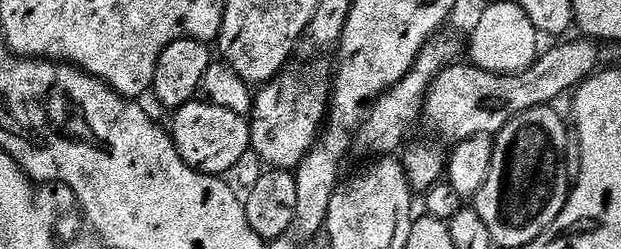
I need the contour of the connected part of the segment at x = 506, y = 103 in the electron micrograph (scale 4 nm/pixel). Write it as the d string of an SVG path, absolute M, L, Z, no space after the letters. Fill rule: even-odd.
M592 40L580 41L584 42L564 42L561 46L546 51L545 54L543 51L537 57L535 64L530 69L523 70L521 74L491 74L471 64L447 66L433 80L432 87L428 89L428 96L424 99L422 111L423 121L428 121L428 126L437 134L435 135L437 139L445 138L448 144L465 142L468 138L483 134L489 136L499 134L502 128L506 128L506 124L510 124L510 120L514 120L522 112L555 103L555 98L562 97L567 90L568 93L575 91L580 83L587 82L601 69L599 50L601 47Z

